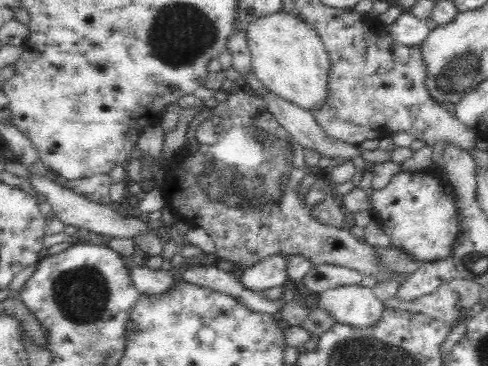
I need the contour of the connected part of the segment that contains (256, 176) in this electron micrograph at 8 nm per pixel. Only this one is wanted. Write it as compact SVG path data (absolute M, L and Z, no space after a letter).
M241 80L241 86L235 85L233 87L236 88L236 90L242 91L229 95L228 101L219 103L214 109L205 107L201 109L200 113L196 113L186 130L186 142L177 154L169 160L168 166L165 168L165 184L161 186L161 190L164 196L166 196L167 204L170 205L171 211L175 212L178 218L187 220L192 226L198 226L206 230L206 233L211 237L211 240L213 240L215 247L213 253L221 260L224 259L229 262L241 263L241 265L245 267L250 267L255 263L261 262L261 260L267 258L267 256L273 256L275 254L283 254L285 256L299 255L310 260L313 265L329 263L350 268L363 276L374 276L377 283L387 282L387 280L397 278L399 273L381 263L381 257L379 257L379 253L377 253L376 246L371 245L367 239L363 239L360 233L355 230L345 230L323 224L311 214L307 205L301 203L298 194L300 182L310 171L307 166L307 161L304 159L305 148L299 146L298 142L295 142L295 139L278 123L278 120L273 114L266 109L265 101L255 90L251 89L246 80Z

